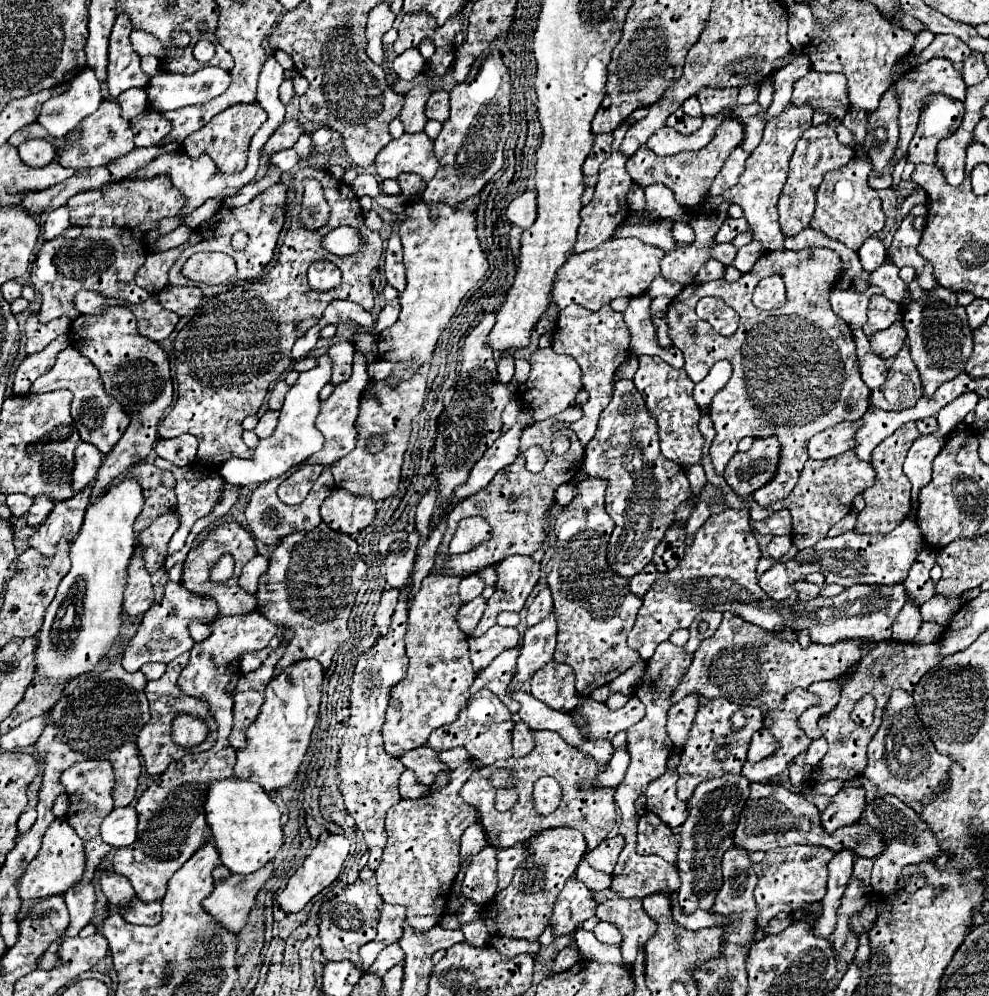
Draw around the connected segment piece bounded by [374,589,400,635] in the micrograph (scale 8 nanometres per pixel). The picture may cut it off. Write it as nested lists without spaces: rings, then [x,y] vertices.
[[[388,589],[388,591],[382,593],[378,611],[374,615],[374,623],[376,623],[378,631],[380,631],[380,635],[388,633],[388,627],[390,627],[390,621],[392,621],[392,613],[394,613],[394,607],[398,603],[398,595],[400,595],[400,589]]]

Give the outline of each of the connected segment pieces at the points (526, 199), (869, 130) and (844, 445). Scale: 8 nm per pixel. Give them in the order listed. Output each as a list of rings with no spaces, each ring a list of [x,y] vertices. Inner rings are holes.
[[[526,191],[520,197],[516,197],[508,205],[506,217],[512,225],[528,229],[536,219],[536,191]]]
[[[894,83],[880,99],[880,105],[876,111],[868,113],[866,119],[866,137],[864,137],[864,151],[868,153],[874,171],[882,171],[896,149],[898,143],[898,95]]]
[[[860,419],[852,423],[838,423],[824,429],[808,443],[808,455],[812,459],[836,457],[848,449],[856,447],[856,429],[860,429]]]

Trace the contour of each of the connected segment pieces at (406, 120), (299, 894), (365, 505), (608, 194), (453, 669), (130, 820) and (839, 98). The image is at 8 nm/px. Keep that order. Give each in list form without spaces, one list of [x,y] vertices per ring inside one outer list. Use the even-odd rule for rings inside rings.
[[[422,81],[410,93],[406,93],[404,107],[398,113],[398,119],[404,123],[406,133],[416,133],[416,131],[424,129],[424,105],[426,105],[426,99],[430,97],[430,93],[432,93],[432,89],[430,89],[428,81]]]
[[[330,835],[330,837],[326,837],[324,841],[320,841],[320,843],[312,849],[310,857],[302,863],[302,867],[298,867],[296,873],[290,877],[286,889],[278,893],[276,901],[278,901],[278,905],[282,907],[282,911],[286,911],[286,913],[300,913],[300,911],[308,905],[308,901],[310,901],[312,897],[316,897],[322,889],[330,887],[332,881],[340,875],[342,863],[344,863],[344,859],[348,857],[348,847],[350,847],[350,843],[348,843],[348,839],[346,839],[344,835]]]
[[[336,487],[322,503],[320,513],[322,521],[330,529],[354,535],[372,525],[372,521],[376,519],[376,503],[372,501],[372,497],[360,497]]]
[[[622,123],[614,133],[614,143],[612,143],[612,153],[610,157],[600,165],[600,173],[598,173],[598,183],[596,183],[596,191],[594,191],[594,199],[582,209],[582,223],[578,229],[578,241],[574,245],[574,253],[582,253],[586,249],[594,249],[600,243],[608,241],[612,237],[612,229],[616,229],[620,223],[626,221],[626,217],[630,215],[630,207],[626,201],[626,195],[630,191],[630,187],[634,185],[630,175],[626,173],[626,162],[628,158],[620,152],[620,143],[624,139],[624,133],[628,131],[628,123]]]
[[[430,573],[420,591],[412,599],[410,627],[406,633],[406,653],[410,657],[406,679],[394,689],[384,721],[384,747],[390,757],[402,757],[406,751],[424,747],[430,733],[446,723],[456,721],[466,705],[468,689],[474,681],[472,663],[468,657],[468,637],[456,623],[456,613],[462,605],[458,583],[462,577],[446,577]]]
[[[134,807],[112,809],[110,815],[102,821],[100,835],[112,847],[128,847],[136,839],[138,813]]]
[[[810,69],[800,81],[794,83],[792,105],[810,105],[812,109],[822,109],[832,113],[838,105],[848,107],[848,85],[842,73],[818,73]]]

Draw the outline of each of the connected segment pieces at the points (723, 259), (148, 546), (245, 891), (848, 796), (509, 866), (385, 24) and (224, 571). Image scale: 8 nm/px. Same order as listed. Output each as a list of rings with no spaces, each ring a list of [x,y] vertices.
[[[730,241],[722,243],[722,245],[712,245],[710,251],[712,251],[712,257],[724,265],[730,265],[730,257],[736,257],[736,253],[738,253],[738,249]]]
[[[170,511],[166,515],[160,515],[158,519],[154,519],[154,523],[140,533],[138,539],[140,539],[140,545],[144,547],[144,561],[146,561],[146,569],[150,569],[150,573],[164,567],[168,541],[176,533],[178,525],[180,523],[178,523],[176,511]]]
[[[268,863],[250,875],[230,875],[224,881],[214,883],[214,891],[204,901],[204,909],[222,923],[228,931],[240,933],[248,923],[248,913],[254,905],[256,893],[270,879],[274,865]]]
[[[844,787],[836,797],[832,797],[830,805],[822,811],[822,827],[828,833],[844,825],[852,825],[862,817],[866,807],[864,789],[862,787]]]
[[[518,843],[508,849],[498,849],[498,891],[506,889],[516,867],[526,859],[526,845]]]
[[[388,1],[376,5],[368,17],[368,25],[366,25],[366,39],[368,39],[368,45],[366,45],[366,53],[368,57],[376,63],[376,65],[382,65],[384,61],[384,49],[382,49],[382,37],[384,33],[392,27],[394,23],[394,13],[390,11],[390,5]]]
[[[224,555],[224,557],[212,567],[212,581],[216,581],[216,583],[224,583],[224,581],[228,581],[228,579],[232,577],[232,569],[234,569],[234,561],[232,561],[232,557]]]

